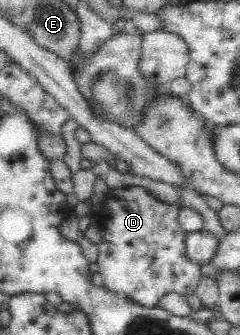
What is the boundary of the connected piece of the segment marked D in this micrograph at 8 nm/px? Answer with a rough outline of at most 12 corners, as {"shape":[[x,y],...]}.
{"shape":[[110,189],[104,287],[146,308],[196,292],[180,206]]}

